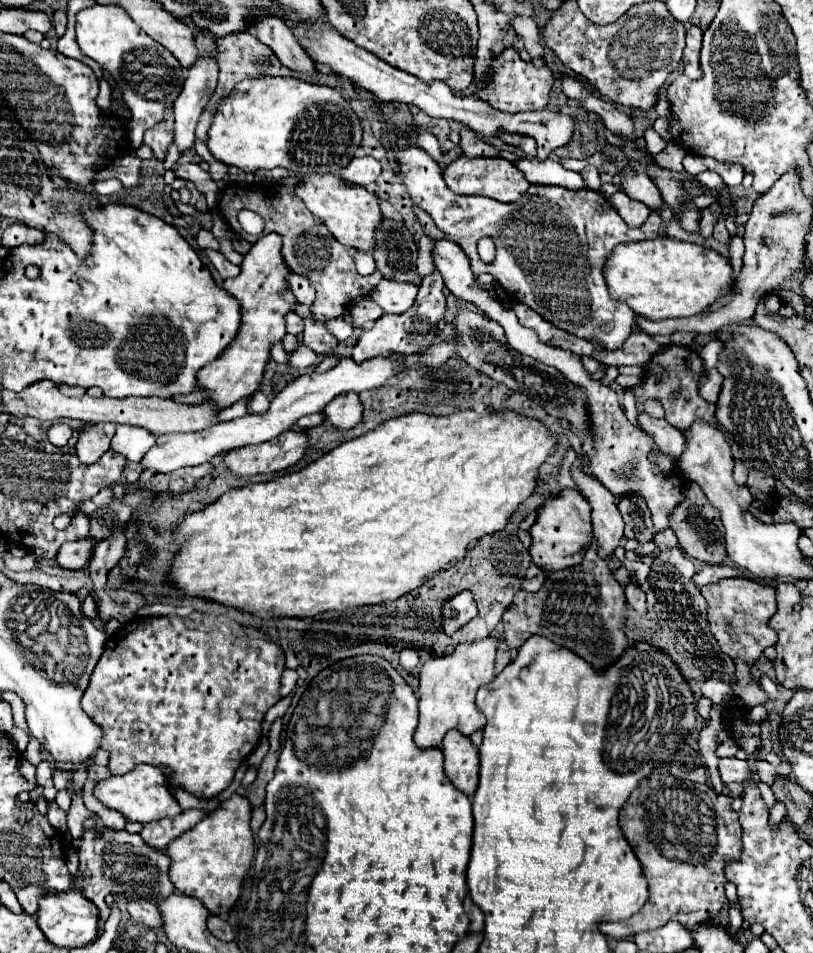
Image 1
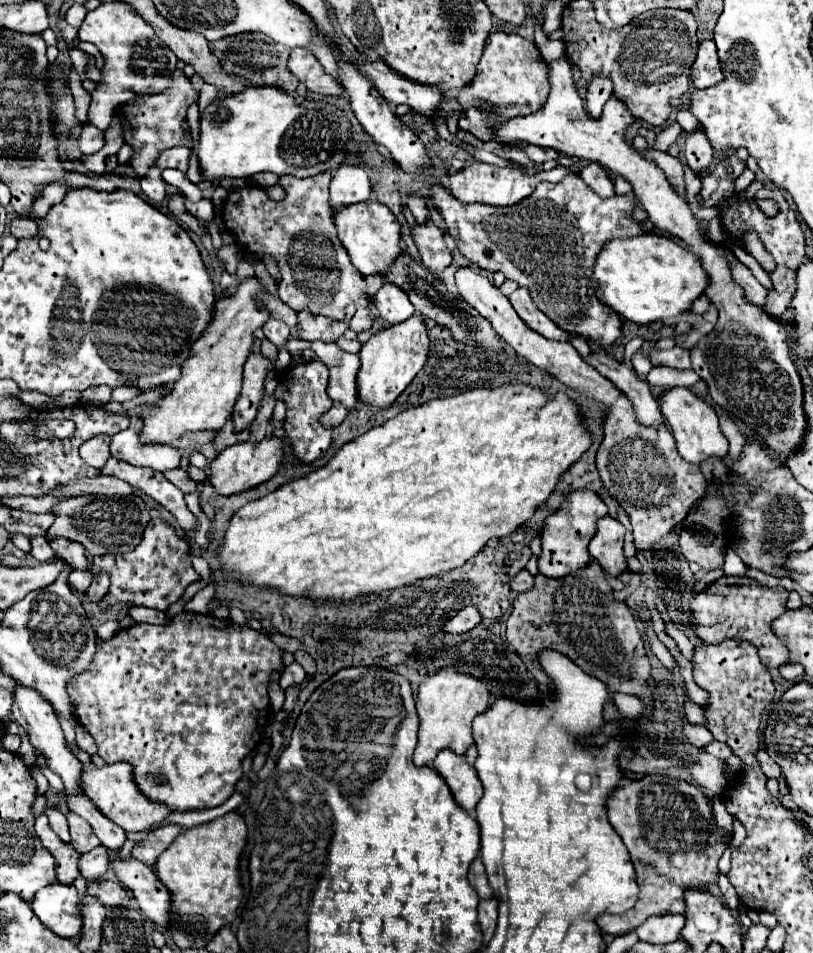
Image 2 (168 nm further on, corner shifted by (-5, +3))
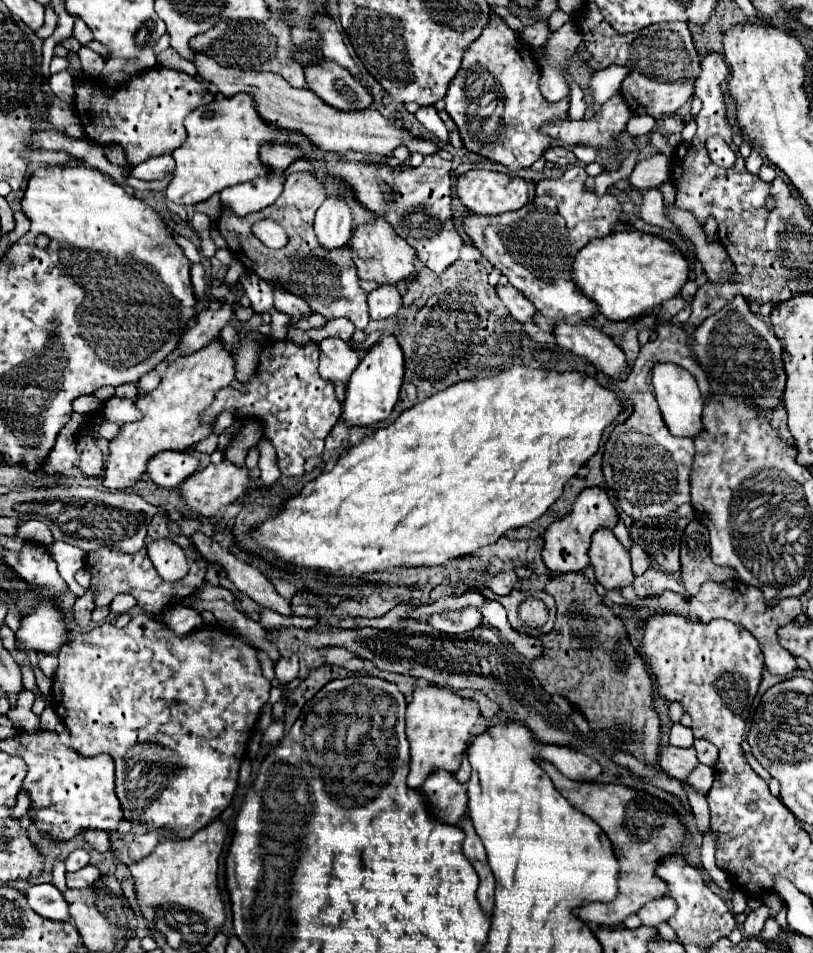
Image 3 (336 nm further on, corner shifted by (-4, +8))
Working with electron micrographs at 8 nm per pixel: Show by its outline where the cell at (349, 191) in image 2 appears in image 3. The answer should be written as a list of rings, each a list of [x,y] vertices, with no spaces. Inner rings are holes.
[[[329,193],[315,215],[315,233],[323,247],[347,245],[351,239],[351,209],[343,193]]]

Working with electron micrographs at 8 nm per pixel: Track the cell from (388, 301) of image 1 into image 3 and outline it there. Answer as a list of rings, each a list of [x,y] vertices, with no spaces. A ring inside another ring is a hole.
[[[379,285],[375,291],[369,293],[369,315],[371,315],[371,319],[393,317],[401,309],[403,309],[403,299],[401,299],[401,293],[397,291],[397,287]]]

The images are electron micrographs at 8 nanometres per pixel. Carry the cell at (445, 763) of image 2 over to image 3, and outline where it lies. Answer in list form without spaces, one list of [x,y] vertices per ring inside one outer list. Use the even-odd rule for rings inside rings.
[[[433,771],[423,783],[421,793],[427,797],[433,813],[445,823],[459,825],[467,813],[467,785],[449,771]]]

